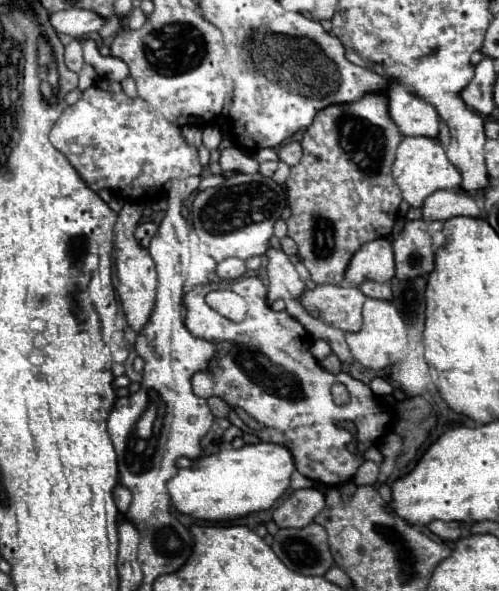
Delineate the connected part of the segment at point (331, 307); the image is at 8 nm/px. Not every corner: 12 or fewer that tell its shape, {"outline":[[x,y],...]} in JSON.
{"outline":[[357,287],[305,289],[303,307],[345,333],[361,329],[365,295]]}

